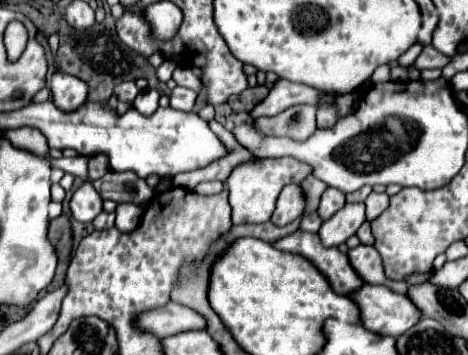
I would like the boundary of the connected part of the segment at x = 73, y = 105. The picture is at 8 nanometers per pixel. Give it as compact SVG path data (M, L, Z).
M61 71L51 75L49 87L53 91L53 101L61 111L73 111L81 107L89 95L89 87L85 81Z

